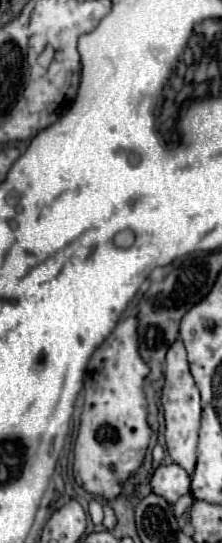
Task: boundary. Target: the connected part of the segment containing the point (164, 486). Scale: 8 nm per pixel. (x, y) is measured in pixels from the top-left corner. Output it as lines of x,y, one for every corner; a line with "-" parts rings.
164,464
152,476
152,492
164,496
170,504
174,504
180,496
190,490
190,476
178,464

